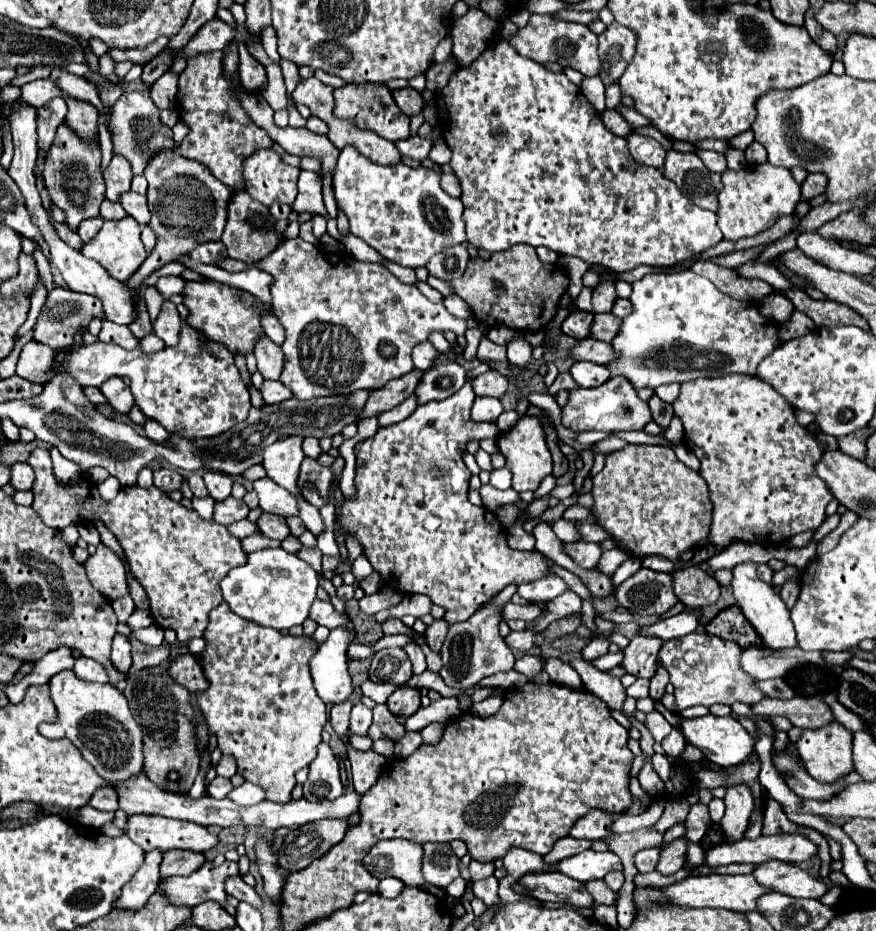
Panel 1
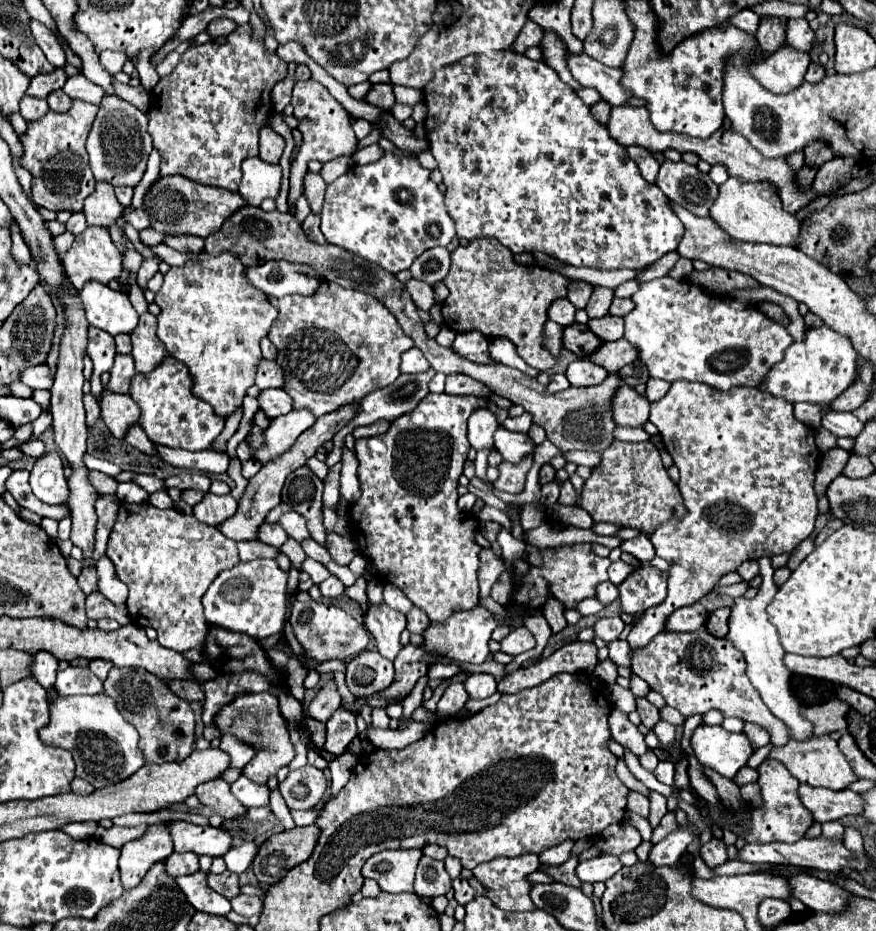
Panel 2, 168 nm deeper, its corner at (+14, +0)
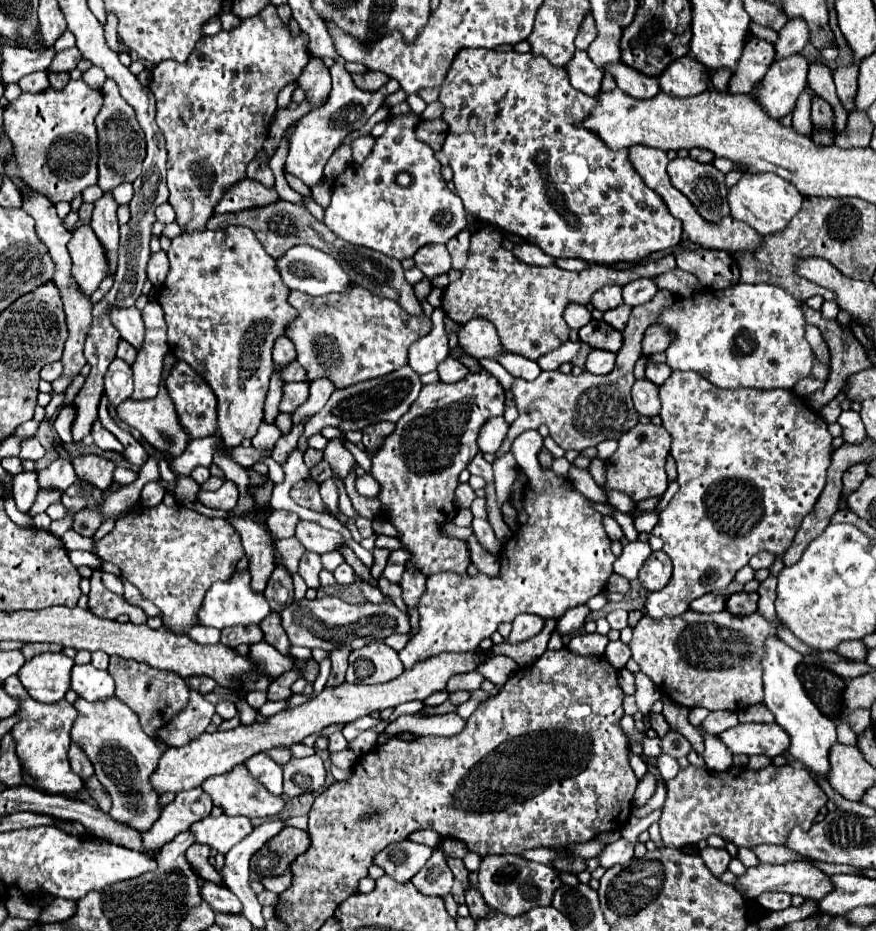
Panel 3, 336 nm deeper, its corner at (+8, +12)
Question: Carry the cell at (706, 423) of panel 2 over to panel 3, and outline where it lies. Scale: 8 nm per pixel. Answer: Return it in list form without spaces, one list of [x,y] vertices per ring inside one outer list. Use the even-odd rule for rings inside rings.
[[[673,371],[671,377],[659,387],[659,399],[661,399],[661,419],[663,419],[663,427],[671,433],[673,443],[671,443],[671,455],[677,461],[677,481],[679,481],[679,491],[677,495],[671,499],[671,503],[659,513],[659,523],[653,527],[651,535],[663,539],[665,547],[663,551],[671,557],[673,561],[673,577],[671,581],[655,593],[647,595],[647,603],[645,603],[645,615],[653,617],[653,619],[663,619],[663,617],[677,617],[681,613],[685,613],[689,609],[689,603],[705,593],[711,591],[719,591],[725,589],[735,573],[745,567],[749,563],[749,559],[759,553],[759,551],[769,551],[773,555],[783,555],[787,551],[787,547],[791,547],[793,537],[801,525],[801,521],[805,519],[805,515],[811,513],[811,507],[817,503],[821,491],[823,491],[823,483],[827,477],[827,467],[831,463],[831,433],[827,431],[827,423],[803,401],[799,399],[793,391],[783,391],[783,389],[771,389],[771,391],[757,391],[757,389],[719,389],[713,387],[711,383],[707,383],[707,379],[703,379],[703,375],[693,373],[693,371]]]

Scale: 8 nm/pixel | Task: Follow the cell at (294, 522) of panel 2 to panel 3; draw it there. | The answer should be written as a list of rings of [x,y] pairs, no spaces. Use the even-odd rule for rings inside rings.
[[[299,519],[295,537],[303,543],[305,549],[315,551],[319,555],[333,551],[333,549],[337,549],[339,545],[345,543],[345,539],[339,533],[323,529],[319,523],[313,523],[313,521],[307,521],[307,519]]]

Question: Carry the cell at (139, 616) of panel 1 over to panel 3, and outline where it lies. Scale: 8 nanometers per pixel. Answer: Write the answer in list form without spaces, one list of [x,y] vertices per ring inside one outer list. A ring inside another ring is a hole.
[[[93,569],[95,581],[91,581],[91,591],[89,591],[89,611],[95,613],[97,617],[105,617],[105,619],[117,619],[119,615],[129,615],[129,619],[133,623],[145,623],[147,621],[147,613],[141,607],[135,607],[131,603],[127,603],[123,597],[111,593],[109,589],[105,589],[105,585],[101,583],[101,571]]]

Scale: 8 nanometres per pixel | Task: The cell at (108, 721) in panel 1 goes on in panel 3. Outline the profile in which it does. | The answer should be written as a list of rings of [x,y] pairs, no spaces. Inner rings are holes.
[[[79,697],[73,707],[79,715],[73,723],[71,739],[87,753],[95,767],[95,777],[111,795],[113,807],[109,815],[137,831],[147,831],[161,811],[157,805],[159,793],[149,787],[149,775],[155,771],[163,751],[157,747],[157,741],[143,731],[137,713],[117,697],[109,697],[105,701],[87,701]]]

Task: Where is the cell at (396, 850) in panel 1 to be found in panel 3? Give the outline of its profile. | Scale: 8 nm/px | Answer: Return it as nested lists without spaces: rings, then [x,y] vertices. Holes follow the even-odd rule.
[[[405,839],[401,843],[387,845],[375,855],[373,863],[383,867],[383,871],[397,883],[407,883],[425,865],[425,861],[431,857],[431,851],[433,849],[427,845]]]

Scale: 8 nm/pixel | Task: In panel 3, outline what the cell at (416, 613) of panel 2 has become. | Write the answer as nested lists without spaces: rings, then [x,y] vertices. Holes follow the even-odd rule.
[[[405,571],[403,579],[401,579],[401,589],[403,589],[403,601],[407,607],[417,609],[419,607],[419,599],[425,593],[425,581],[423,575],[419,575],[419,571]]]

